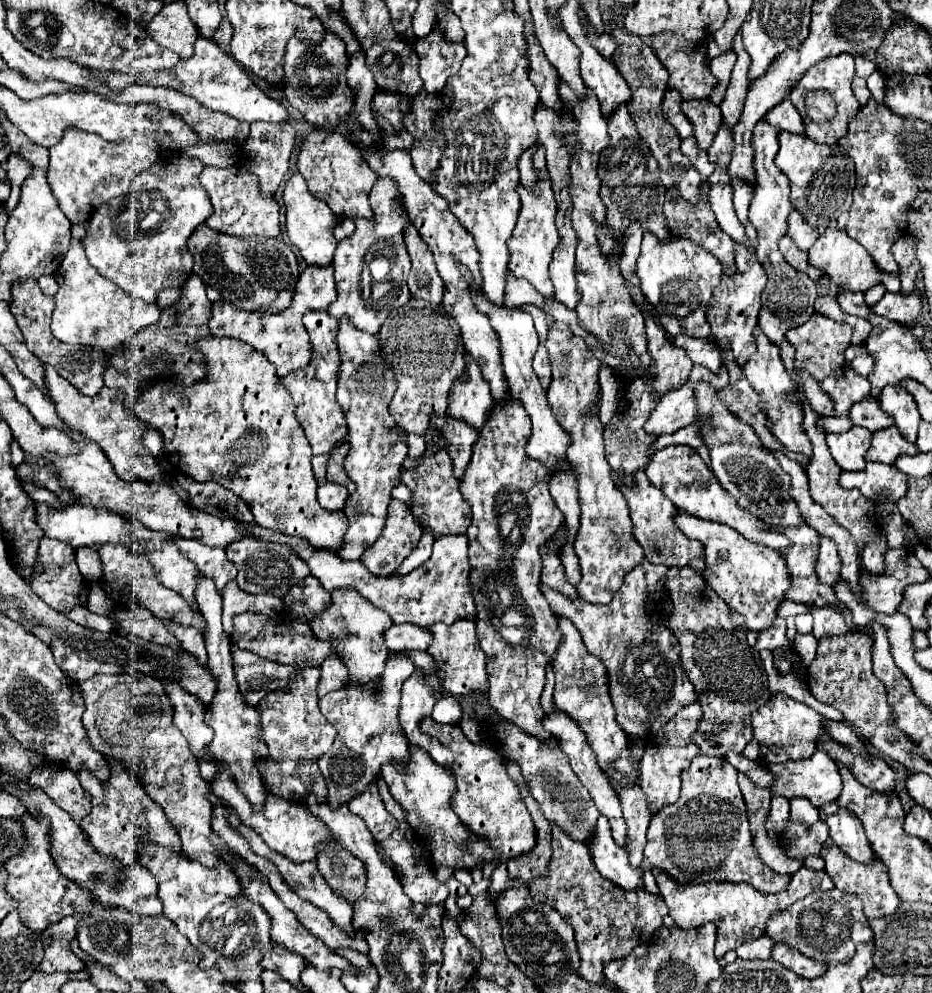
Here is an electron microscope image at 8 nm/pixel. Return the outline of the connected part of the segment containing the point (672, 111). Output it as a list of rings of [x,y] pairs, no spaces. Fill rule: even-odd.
[[[668,90],[662,104],[664,118],[678,130],[680,138],[688,138],[692,136],[692,126],[690,126],[690,120],[682,114],[680,104],[682,104],[682,96],[678,94],[678,90]]]

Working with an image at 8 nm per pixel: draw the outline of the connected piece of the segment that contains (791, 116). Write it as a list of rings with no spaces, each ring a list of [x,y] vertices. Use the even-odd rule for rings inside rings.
[[[784,98],[778,106],[774,106],[768,114],[766,114],[766,120],[772,124],[772,126],[778,126],[780,130],[788,130],[788,132],[794,132],[794,134],[806,134],[804,130],[804,120],[802,116],[798,114],[796,106]]]

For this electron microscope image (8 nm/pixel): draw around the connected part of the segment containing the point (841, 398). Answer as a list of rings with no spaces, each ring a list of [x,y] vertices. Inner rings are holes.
[[[844,368],[838,374],[832,374],[830,378],[822,380],[820,386],[832,398],[834,412],[836,412],[836,416],[820,418],[820,426],[824,428],[826,433],[848,431],[850,426],[853,426],[849,418],[850,406],[854,402],[860,402],[860,400],[870,396],[870,382],[868,382],[868,378],[860,376],[852,368]],[[830,428],[834,428],[834,431],[829,432]]]

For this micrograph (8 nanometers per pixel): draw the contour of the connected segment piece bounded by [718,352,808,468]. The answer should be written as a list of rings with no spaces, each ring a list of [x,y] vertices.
[[[722,352],[722,360],[726,362],[728,366],[728,372],[730,372],[730,384],[718,392],[720,400],[742,420],[742,422],[748,422],[756,434],[760,436],[762,440],[762,446],[766,450],[772,450],[772,452],[782,452],[786,454],[788,458],[794,458],[796,462],[800,462],[804,468],[808,466],[806,458],[802,458],[800,454],[792,454],[786,450],[786,446],[782,446],[782,442],[778,442],[778,438],[774,438],[774,434],[770,434],[770,430],[766,430],[766,412],[758,406],[760,398],[758,398],[758,392],[746,382],[746,376],[742,374],[742,368],[734,362],[734,358],[728,354],[728,352]]]

